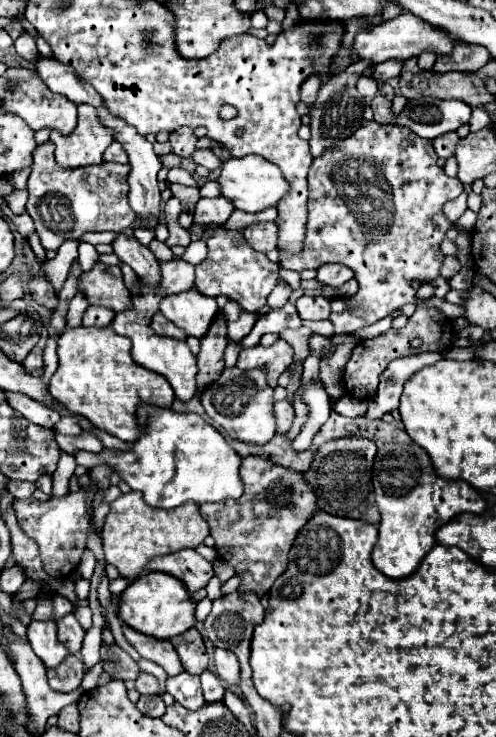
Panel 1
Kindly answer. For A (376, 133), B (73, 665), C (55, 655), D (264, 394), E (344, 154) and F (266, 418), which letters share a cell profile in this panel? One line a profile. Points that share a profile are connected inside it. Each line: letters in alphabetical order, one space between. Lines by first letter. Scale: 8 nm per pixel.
A E
B
C
D F

